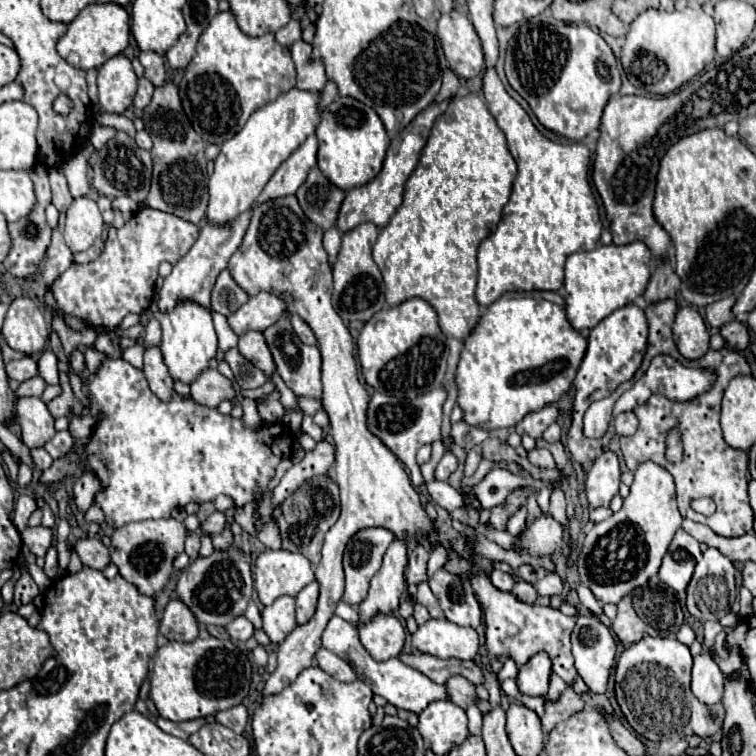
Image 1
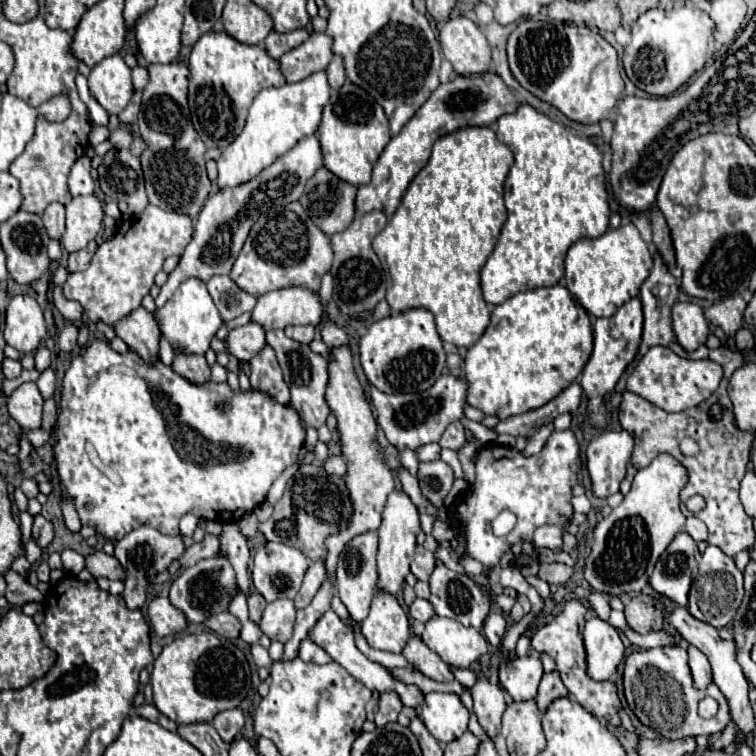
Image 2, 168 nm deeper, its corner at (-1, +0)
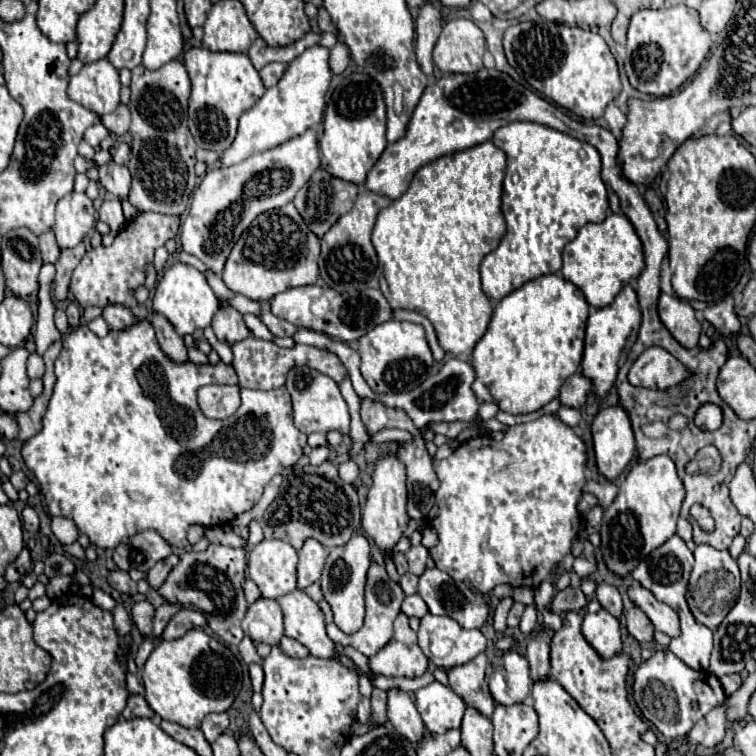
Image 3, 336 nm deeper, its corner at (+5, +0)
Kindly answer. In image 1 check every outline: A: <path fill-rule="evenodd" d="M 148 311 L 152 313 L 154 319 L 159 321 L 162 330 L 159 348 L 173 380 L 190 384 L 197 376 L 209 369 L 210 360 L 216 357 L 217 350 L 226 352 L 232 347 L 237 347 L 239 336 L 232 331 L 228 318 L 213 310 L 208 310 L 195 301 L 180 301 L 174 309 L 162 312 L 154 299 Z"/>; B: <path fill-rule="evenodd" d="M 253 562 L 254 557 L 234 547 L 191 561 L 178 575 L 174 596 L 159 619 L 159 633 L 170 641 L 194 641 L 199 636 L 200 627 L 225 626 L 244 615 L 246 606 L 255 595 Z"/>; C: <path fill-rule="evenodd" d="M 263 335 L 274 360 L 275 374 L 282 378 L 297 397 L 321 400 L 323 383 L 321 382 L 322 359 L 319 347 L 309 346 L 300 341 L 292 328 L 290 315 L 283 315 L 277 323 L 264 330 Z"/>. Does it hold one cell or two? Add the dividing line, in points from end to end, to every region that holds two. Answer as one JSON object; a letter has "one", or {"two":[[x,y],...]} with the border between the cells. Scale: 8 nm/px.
{"A":{"two":[[211,310],[210,314],[216,331],[219,349]]},"B":{"two":[[173,596],[176,596],[192,613],[200,626]]},"C":"one"}

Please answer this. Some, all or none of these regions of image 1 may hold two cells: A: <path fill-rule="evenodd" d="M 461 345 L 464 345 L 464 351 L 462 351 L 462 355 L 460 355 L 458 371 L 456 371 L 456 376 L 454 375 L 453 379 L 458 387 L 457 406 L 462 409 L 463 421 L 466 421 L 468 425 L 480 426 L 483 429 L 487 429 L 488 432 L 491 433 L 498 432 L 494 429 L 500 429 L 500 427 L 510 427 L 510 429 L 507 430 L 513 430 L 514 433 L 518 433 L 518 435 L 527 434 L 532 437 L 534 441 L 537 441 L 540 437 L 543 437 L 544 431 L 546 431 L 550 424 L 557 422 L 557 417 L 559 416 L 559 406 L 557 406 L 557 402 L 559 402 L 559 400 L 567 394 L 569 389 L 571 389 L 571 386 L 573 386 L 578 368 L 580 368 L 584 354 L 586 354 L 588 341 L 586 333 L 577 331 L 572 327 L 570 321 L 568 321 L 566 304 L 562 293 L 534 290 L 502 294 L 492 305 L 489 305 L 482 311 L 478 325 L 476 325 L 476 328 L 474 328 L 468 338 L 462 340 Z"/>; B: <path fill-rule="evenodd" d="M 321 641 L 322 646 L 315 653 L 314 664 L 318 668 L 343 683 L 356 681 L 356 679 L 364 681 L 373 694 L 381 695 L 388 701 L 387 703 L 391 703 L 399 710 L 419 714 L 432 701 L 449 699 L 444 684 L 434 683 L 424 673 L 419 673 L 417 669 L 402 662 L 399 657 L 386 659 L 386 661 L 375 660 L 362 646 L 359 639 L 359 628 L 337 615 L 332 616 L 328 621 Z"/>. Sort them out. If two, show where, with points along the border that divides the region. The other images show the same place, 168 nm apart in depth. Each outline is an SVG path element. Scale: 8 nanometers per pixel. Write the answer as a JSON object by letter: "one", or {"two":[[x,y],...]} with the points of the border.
{"A":{"two":[[556,404],[546,404],[542,408],[528,412],[514,426],[513,430]]},"B":{"two":[[322,646],[342,658],[358,678]]}}

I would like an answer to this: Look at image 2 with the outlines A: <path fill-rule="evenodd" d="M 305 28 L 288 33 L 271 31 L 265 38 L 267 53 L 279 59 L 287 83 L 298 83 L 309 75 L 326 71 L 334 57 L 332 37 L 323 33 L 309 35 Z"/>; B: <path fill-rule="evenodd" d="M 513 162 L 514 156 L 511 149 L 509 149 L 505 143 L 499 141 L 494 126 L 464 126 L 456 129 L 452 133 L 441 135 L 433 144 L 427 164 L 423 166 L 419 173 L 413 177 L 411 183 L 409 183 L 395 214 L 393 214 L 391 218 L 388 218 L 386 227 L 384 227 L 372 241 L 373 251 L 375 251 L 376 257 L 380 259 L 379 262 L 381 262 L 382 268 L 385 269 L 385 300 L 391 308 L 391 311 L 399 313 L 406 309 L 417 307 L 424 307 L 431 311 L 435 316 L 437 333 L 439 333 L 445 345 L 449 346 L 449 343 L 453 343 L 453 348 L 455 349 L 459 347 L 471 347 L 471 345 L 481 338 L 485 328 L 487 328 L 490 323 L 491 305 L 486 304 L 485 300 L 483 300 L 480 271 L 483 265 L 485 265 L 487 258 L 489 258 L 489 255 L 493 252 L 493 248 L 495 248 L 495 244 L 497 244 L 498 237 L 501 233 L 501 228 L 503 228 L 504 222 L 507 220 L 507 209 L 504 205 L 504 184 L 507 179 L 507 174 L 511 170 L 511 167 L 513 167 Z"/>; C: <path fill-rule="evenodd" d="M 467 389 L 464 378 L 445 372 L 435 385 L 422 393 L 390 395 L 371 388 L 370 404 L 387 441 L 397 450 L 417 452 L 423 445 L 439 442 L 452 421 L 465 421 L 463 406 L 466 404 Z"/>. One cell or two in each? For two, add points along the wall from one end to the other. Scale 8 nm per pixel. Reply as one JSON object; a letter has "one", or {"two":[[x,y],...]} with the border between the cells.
{"A":{"two":[[310,35],[294,46],[278,58]]},"B":"one","C":"one"}

